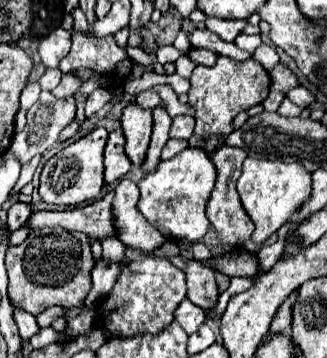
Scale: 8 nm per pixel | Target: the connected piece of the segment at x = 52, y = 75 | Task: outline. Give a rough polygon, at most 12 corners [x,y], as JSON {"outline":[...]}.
{"outline":[[45,70],[39,84],[53,90],[61,80],[61,72]]}

